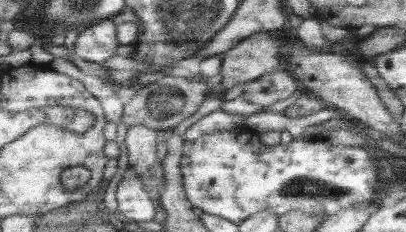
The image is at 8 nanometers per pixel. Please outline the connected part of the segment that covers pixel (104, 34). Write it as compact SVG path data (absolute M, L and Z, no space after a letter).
M110 19L99 20L90 28L83 30L76 44L75 53L84 61L103 65L118 56L120 43L120 28Z

